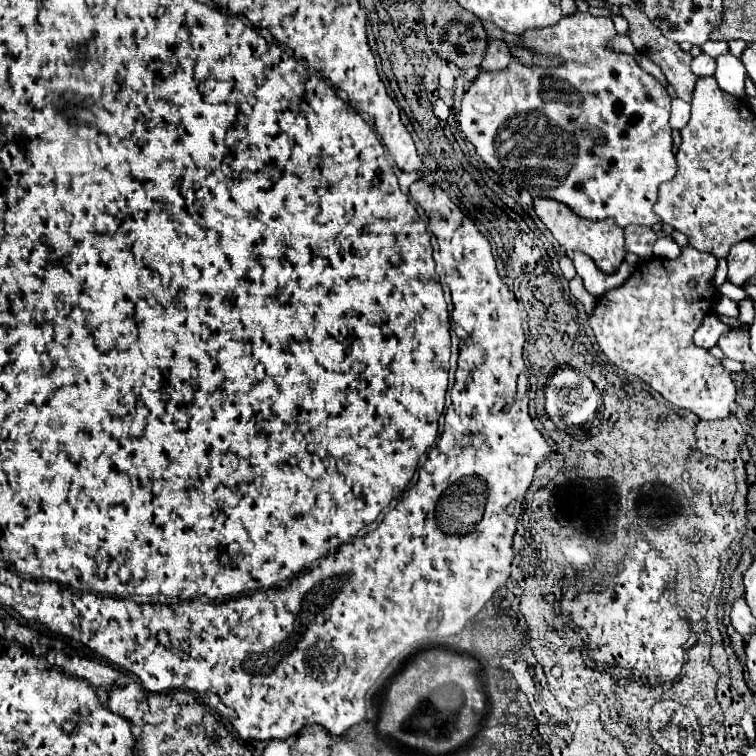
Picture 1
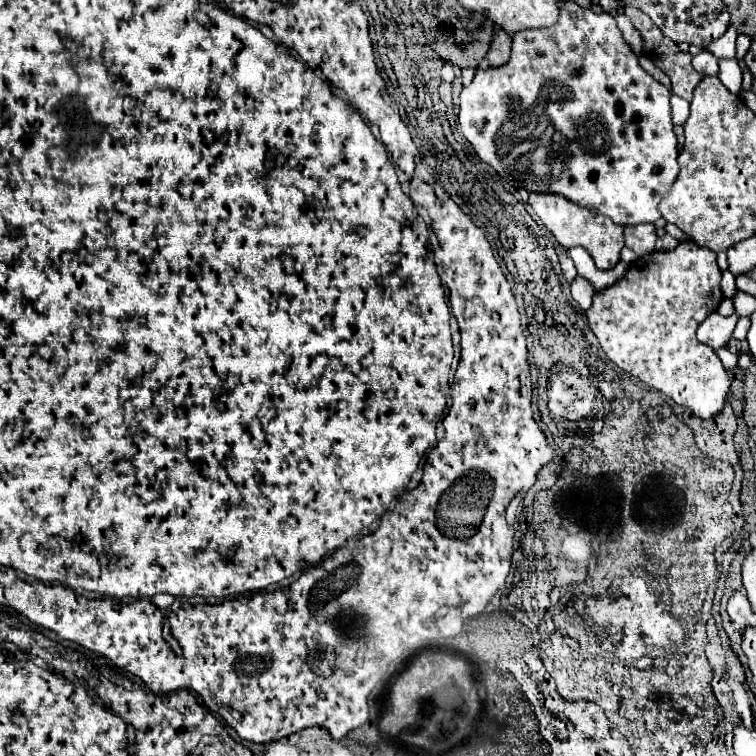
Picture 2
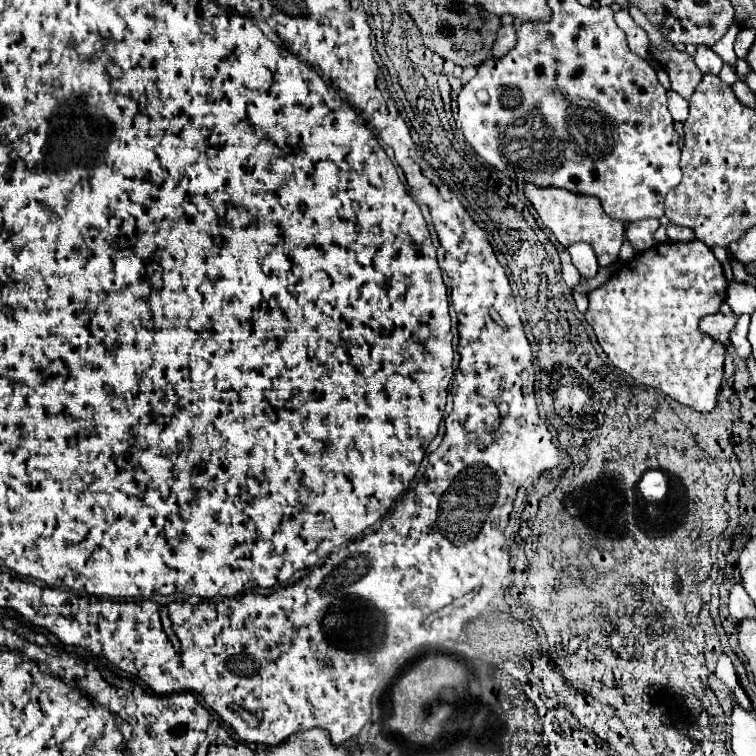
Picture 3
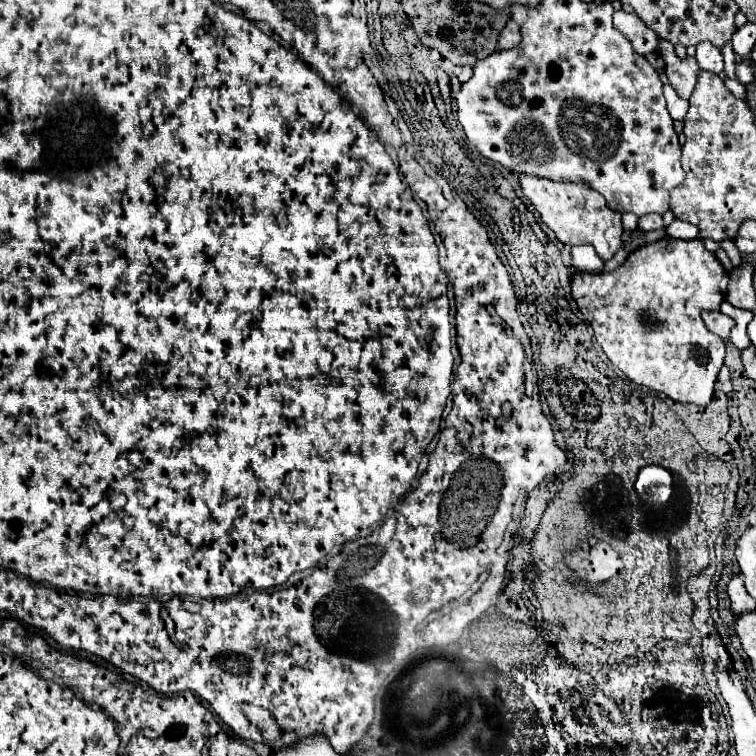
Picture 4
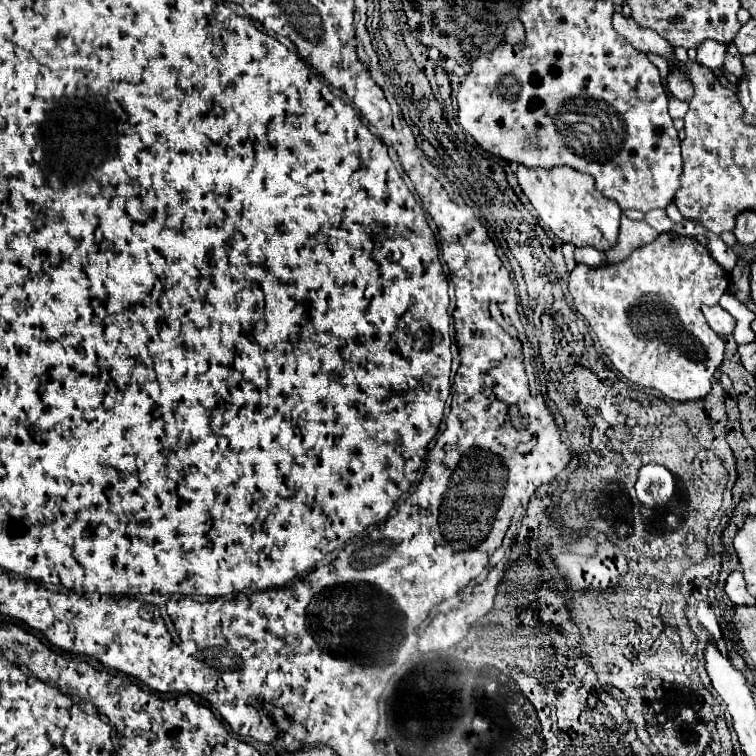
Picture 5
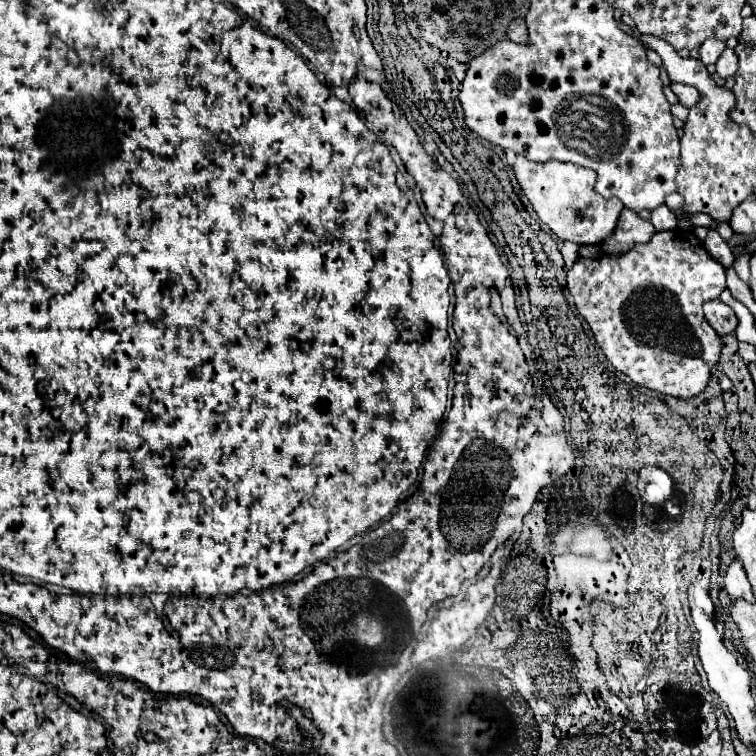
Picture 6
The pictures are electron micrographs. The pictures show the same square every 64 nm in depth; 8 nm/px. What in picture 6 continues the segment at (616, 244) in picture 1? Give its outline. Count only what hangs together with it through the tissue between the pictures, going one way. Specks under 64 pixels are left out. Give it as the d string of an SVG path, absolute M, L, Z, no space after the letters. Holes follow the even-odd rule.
M516 156L514 162L516 180L532 202L538 218L560 238L576 244L600 244L616 228L618 216L624 204L618 198L604 198L596 194L596 172L570 162L532 162L524 156Z

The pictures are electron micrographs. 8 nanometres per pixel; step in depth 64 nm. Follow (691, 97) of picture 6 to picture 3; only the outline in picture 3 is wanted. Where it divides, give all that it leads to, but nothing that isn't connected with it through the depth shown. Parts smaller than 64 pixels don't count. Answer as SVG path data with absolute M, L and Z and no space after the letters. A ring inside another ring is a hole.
M630 6L630 14L638 26L648 30L650 36L650 58L660 62L660 66L668 72L672 90L678 92L682 98L690 98L698 82L702 80L702 74L698 66L692 62L692 56L688 52L678 52L672 42L668 42L650 22L648 18L634 6Z

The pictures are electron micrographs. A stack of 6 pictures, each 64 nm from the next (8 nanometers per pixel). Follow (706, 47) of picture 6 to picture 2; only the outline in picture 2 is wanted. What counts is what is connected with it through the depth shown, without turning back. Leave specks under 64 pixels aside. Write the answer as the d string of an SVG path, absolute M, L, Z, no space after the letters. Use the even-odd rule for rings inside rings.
M702 50L698 56L694 56L692 66L702 76L718 76L718 58L712 52L708 52L708 50Z

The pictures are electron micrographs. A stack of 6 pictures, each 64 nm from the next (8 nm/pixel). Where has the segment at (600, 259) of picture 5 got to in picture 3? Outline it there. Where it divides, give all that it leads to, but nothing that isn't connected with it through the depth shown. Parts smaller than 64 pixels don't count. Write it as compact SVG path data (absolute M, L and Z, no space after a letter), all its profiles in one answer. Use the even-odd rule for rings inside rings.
M580 242L580 244L572 244L572 246L568 248L568 252L570 252L570 256L572 256L572 264L578 268L580 276L584 276L584 278L592 278L592 276L598 274L600 266L597 257L590 246L586 246L584 242Z

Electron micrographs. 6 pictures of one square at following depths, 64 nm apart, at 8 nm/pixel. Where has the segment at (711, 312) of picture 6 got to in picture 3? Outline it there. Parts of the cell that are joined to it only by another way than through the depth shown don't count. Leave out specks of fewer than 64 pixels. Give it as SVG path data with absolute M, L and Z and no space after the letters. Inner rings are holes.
M722 312L718 314L710 314L710 316L704 316L702 322L700 322L700 328L704 334L720 340L720 342L728 342L730 340L730 330L734 328L738 316L732 314L732 316L724 316Z

